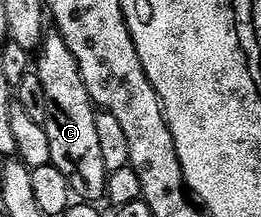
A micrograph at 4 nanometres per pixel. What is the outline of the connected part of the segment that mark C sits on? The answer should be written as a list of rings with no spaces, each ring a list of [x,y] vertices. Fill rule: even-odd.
[[[50,33],[43,39],[36,55],[36,74],[40,77],[40,81],[44,81],[44,94],[48,96],[48,117],[44,126],[48,133],[48,146],[52,148],[51,164],[60,169],[60,173],[64,173],[71,192],[79,200],[98,201],[98,198],[101,200],[106,193],[108,174],[100,149],[99,134],[96,133],[96,108],[84,85],[84,77],[80,77],[80,65],[76,65],[76,57],[72,57],[72,49],[68,49],[61,35]]]

